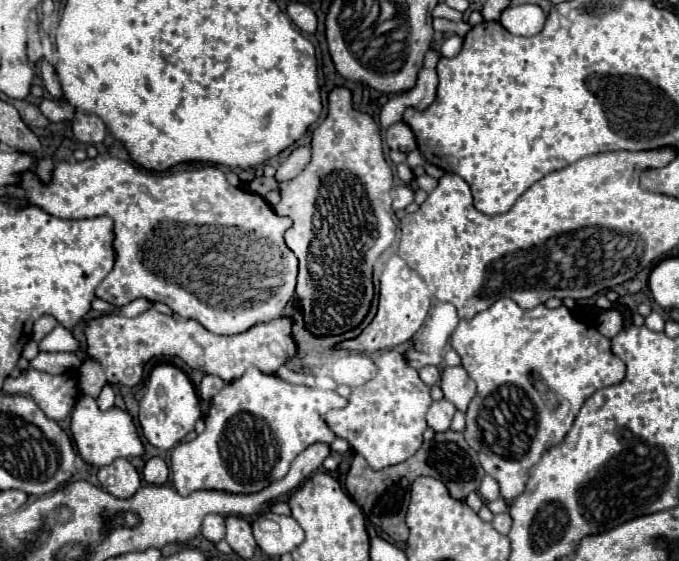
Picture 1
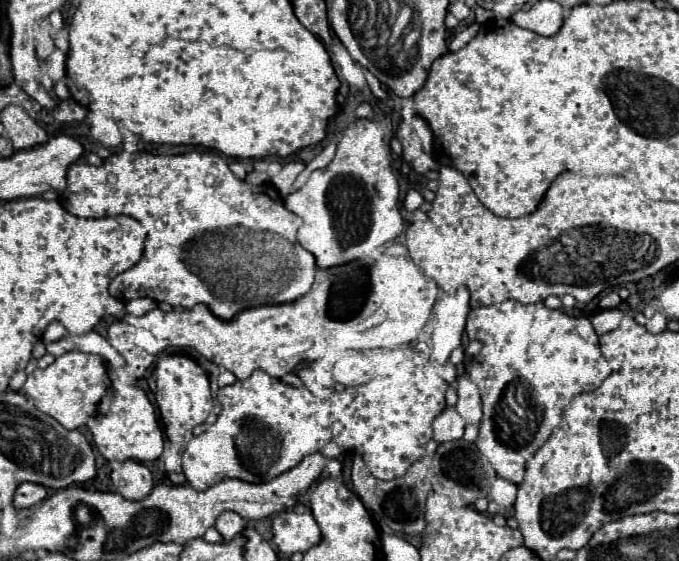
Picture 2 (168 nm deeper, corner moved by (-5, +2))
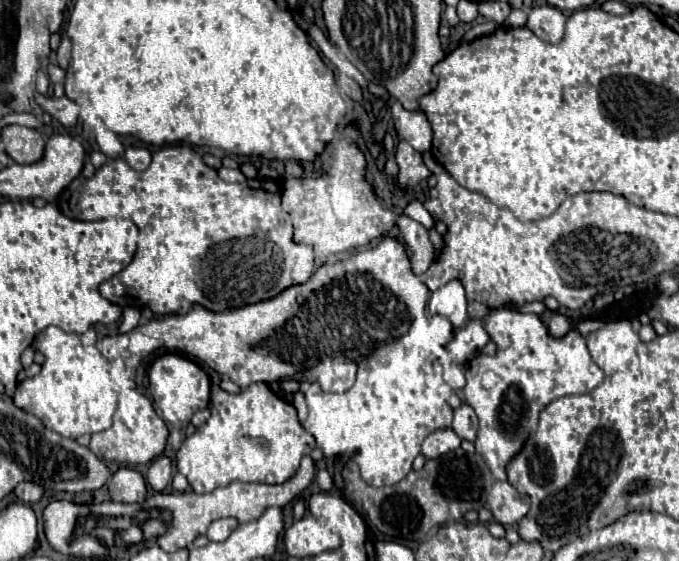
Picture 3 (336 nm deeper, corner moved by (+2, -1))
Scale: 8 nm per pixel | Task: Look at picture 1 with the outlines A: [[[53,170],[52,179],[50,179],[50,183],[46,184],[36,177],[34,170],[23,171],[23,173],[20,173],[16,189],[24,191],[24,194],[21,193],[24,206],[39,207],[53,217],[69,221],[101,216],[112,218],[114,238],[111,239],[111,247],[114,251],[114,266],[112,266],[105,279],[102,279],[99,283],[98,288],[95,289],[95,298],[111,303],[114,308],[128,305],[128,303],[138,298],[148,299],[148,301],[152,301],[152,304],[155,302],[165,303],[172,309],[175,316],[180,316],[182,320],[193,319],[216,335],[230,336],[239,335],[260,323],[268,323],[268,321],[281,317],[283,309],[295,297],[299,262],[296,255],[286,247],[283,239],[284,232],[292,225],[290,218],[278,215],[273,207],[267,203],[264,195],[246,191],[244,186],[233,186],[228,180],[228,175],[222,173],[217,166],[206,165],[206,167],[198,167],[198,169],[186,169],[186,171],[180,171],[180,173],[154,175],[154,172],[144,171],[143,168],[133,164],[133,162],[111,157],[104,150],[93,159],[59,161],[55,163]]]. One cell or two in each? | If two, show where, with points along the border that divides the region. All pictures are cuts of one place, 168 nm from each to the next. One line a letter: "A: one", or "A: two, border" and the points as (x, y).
A: one

